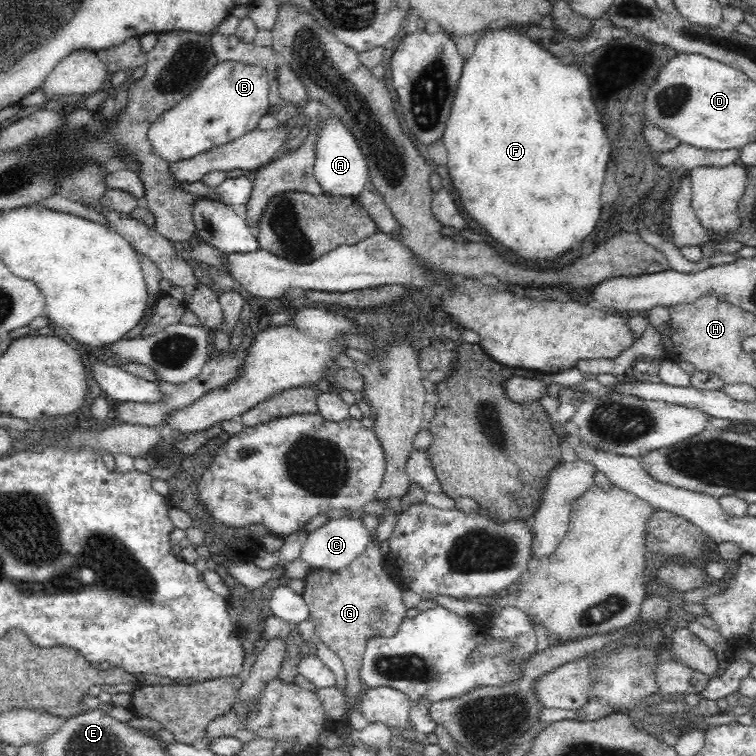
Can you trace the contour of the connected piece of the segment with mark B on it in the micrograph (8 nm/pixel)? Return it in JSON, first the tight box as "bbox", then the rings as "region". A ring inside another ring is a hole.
{"bbox":[147,61,271,163],"region":[[[219,61],[196,90],[187,94],[174,108],[162,113],[156,122],[152,123],[147,135],[154,152],[169,163],[180,162],[214,147],[227,145],[249,133],[252,128],[258,128],[258,120],[271,108],[268,106],[268,76],[267,70],[258,65]]]}

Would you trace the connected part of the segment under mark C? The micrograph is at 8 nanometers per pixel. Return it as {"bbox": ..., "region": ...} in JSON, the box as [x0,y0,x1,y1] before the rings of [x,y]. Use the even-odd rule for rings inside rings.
{"bbox":[301,514,372,571],"region":[[[349,514],[340,518],[329,518],[329,521],[321,528],[308,534],[306,542],[301,550],[301,558],[315,569],[327,569],[338,571],[346,568],[356,557],[359,557],[368,546],[372,536],[364,527],[362,519],[354,519]]]}

